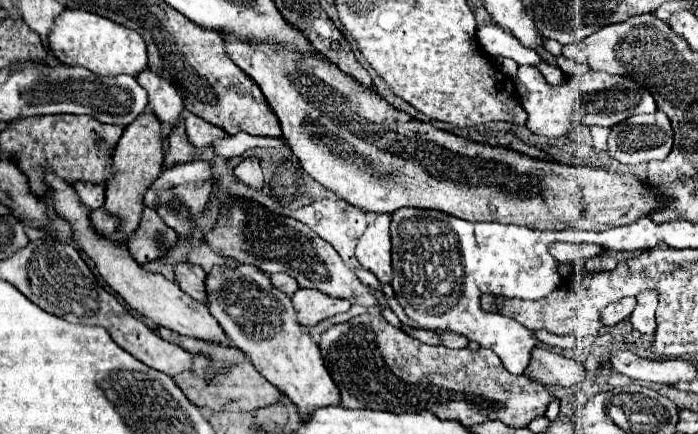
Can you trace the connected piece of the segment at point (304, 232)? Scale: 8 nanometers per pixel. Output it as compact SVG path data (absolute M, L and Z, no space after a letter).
M229 199L229 207L231 207L231 215L227 217L227 221L221 219L221 225L215 227L205 237L207 245L213 251L223 253L225 257L231 257L237 263L255 265L257 269L269 275L287 273L299 283L299 287L317 289L333 297L349 299L363 307L375 307L377 311L383 311L383 305L375 299L369 285L361 283L355 271L347 267L341 261L339 253L325 239L321 239L315 231L311 231L309 227L305 227L303 223L295 219L275 215L257 203Z

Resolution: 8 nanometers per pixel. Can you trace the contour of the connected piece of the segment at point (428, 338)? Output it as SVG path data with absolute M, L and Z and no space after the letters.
M405 327L405 333L413 335L415 339L419 339L419 341L423 341L423 343L427 343L427 345L441 345L439 335L431 333L431 331L419 331L419 329L413 329L413 331L411 331L411 327Z

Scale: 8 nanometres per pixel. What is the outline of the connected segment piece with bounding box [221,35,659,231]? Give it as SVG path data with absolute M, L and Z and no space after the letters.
M235 35L221 37L233 63L261 87L267 103L281 121L283 139L299 159L301 167L337 197L363 211L393 213L401 207L423 207L445 211L465 221L511 223L539 231L567 227L605 231L609 227L633 223L641 215L649 215L659 207L655 191L633 175L613 175L593 167L539 161L509 147L467 141L391 107L377 93L367 91L353 77L317 53L303 53L297 47L271 47L271 43L243 43L243 39L235 39Z

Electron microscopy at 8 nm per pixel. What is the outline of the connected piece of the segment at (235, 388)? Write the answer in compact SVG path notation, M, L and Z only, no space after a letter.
M197 355L195 363L191 369L179 373L173 377L173 381L179 385L179 389L185 393L185 397L195 405L195 407L207 407L211 411L253 411L261 407L269 407L277 401L283 401L285 397L279 393L277 387L273 387L255 367L251 361L239 363L233 369L229 369L225 375L217 375L211 381L203 377L205 363L209 363L207 357Z

